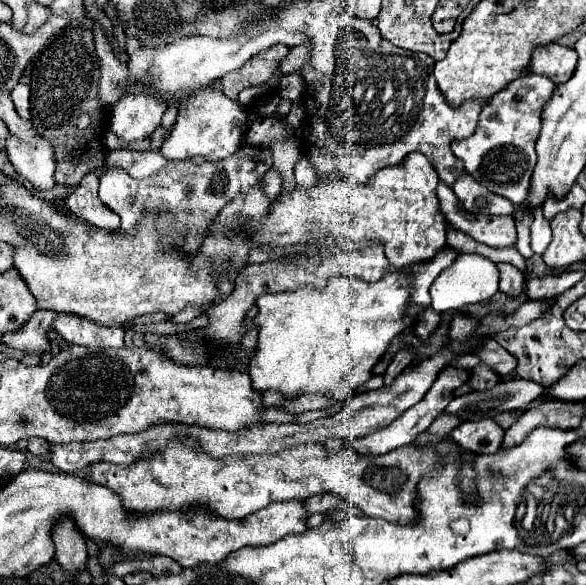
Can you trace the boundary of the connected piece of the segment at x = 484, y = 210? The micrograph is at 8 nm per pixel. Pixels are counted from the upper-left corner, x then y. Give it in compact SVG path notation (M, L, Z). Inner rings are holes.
M463 172L457 178L457 184L453 184L453 190L467 212L475 212L477 208L477 214L495 214L495 216L509 214L511 216L515 210L515 206L507 198L495 196L493 192L483 188L479 182L475 182L475 178L467 172Z

